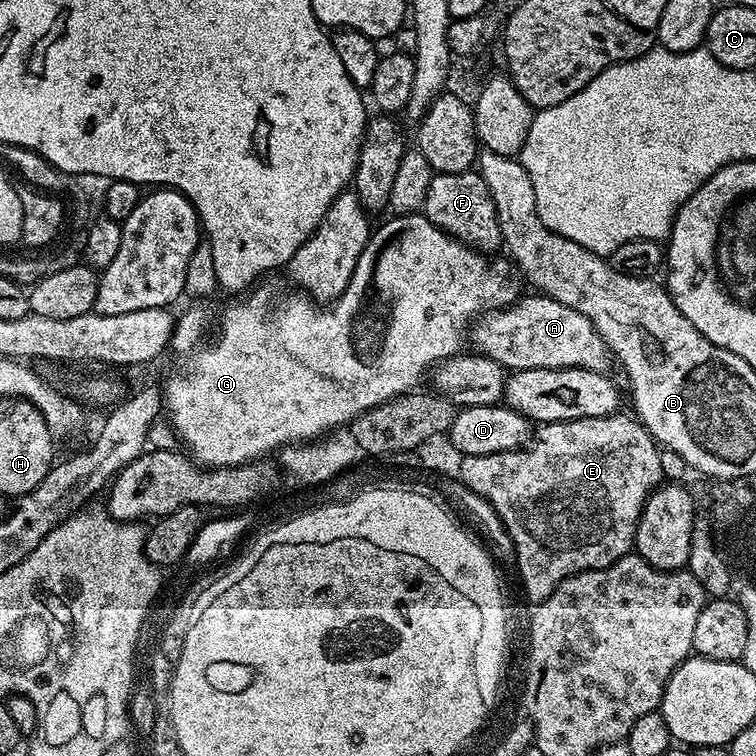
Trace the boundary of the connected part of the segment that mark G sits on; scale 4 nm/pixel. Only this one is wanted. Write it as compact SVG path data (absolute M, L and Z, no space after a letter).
M422 214L396 216L391 219L377 232L375 229L371 233L367 246L358 258L358 266L350 278L350 286L346 286L344 293L331 304L317 307L303 294L275 296L270 289L257 287L240 298L245 300L230 305L221 314L220 333L209 348L196 348L181 358L180 365L169 374L168 381L163 381L163 411L172 415L171 428L182 441L187 455L197 464L205 468L236 468L240 464L248 463L249 454L264 452L267 446L274 446L279 450L284 445L299 446L305 442L316 442L325 434L331 434L351 425L352 421L366 410L393 400L396 396L417 391L421 387L420 379L424 375L425 379L436 365L461 351L460 343L463 340L465 343L470 322L475 321L483 313L494 312L498 308L506 308L509 304L516 303L518 291L516 292L516 284L512 281L514 268L507 259L496 260L500 258L489 258L474 248L467 248L462 241L447 236L442 229L434 227Z

